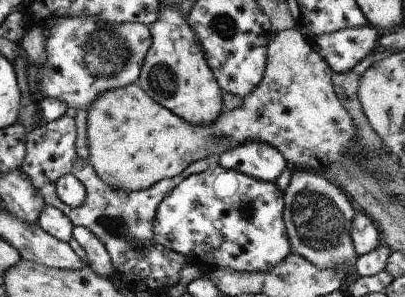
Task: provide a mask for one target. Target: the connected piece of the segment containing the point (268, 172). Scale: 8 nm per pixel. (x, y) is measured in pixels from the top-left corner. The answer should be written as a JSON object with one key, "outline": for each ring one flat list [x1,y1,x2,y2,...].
{"outline":[[249,140,233,150,223,152,219,164,273,184,276,184,283,170,289,168,288,162,277,148,259,140]]}

